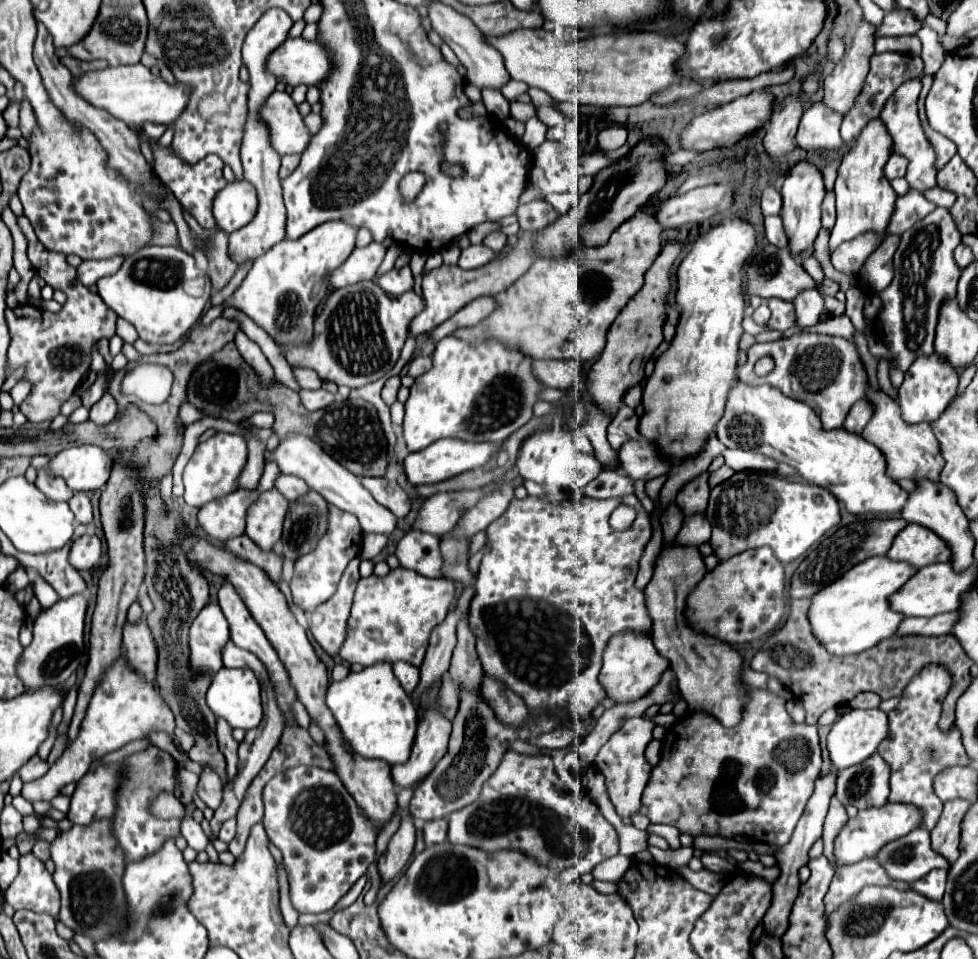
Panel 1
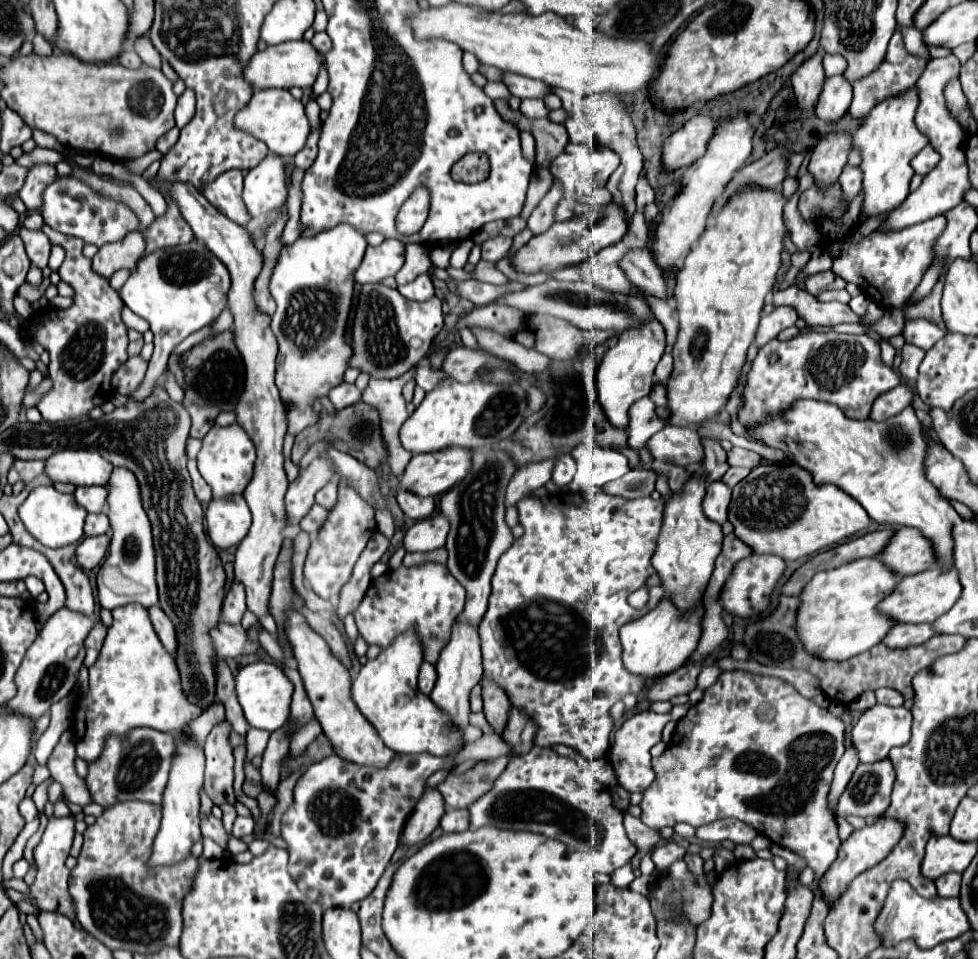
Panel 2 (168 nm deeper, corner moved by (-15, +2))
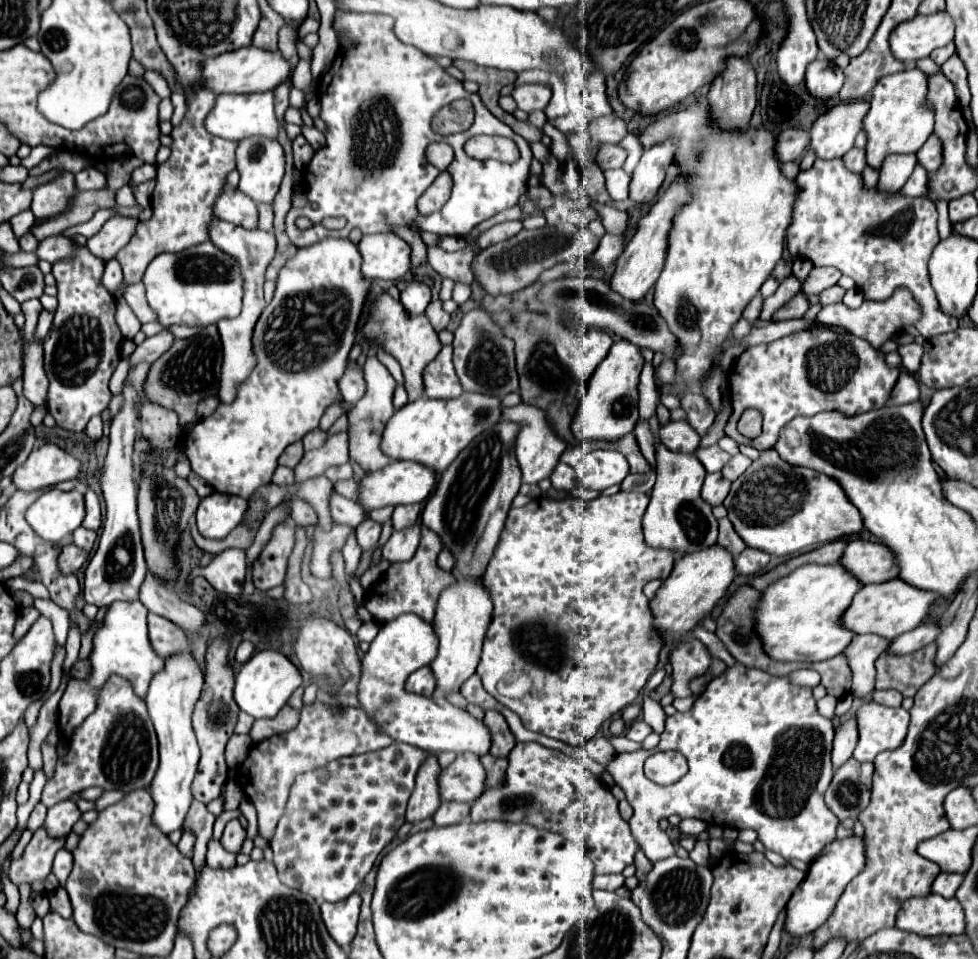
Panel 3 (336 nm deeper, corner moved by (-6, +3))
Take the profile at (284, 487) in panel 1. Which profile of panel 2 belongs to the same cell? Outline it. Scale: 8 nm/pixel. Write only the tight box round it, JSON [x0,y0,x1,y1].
[316,481,338,511]

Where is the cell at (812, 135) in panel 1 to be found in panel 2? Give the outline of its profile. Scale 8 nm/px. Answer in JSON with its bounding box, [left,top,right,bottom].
[816,75,852,123]

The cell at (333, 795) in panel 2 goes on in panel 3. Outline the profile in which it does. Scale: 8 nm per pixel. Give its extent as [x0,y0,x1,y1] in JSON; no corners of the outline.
[271,742,431,902]

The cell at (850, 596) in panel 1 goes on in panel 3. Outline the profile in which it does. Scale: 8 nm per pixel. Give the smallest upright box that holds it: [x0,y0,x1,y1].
[755,564,863,662]

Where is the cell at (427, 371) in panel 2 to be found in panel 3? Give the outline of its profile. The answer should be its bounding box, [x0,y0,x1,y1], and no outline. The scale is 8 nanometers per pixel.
[423,346,463,400]

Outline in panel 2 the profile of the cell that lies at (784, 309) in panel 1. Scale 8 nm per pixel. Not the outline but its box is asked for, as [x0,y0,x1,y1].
[772,285,864,327]

